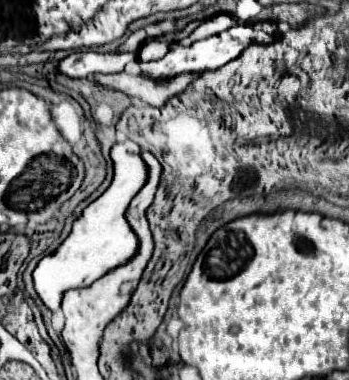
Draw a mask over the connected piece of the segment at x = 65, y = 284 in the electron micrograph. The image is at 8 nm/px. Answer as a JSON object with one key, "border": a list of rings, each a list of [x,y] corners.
{"border":[[[115,142],[111,146],[111,160],[113,160],[113,180],[109,188],[97,200],[93,200],[83,210],[83,214],[73,222],[73,230],[61,242],[61,246],[53,254],[43,256],[37,268],[33,270],[35,292],[51,312],[59,310],[63,292],[93,284],[105,272],[125,264],[137,252],[137,236],[133,234],[131,226],[125,220],[125,210],[129,200],[145,184],[147,168],[139,156],[139,146],[133,142]]]}

